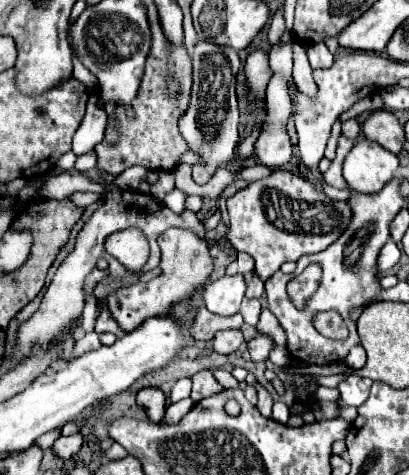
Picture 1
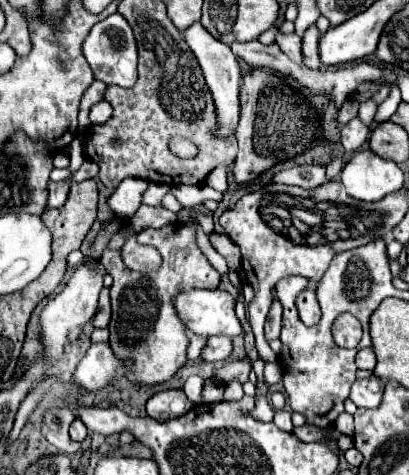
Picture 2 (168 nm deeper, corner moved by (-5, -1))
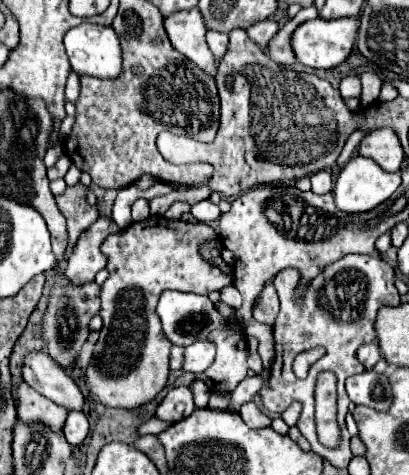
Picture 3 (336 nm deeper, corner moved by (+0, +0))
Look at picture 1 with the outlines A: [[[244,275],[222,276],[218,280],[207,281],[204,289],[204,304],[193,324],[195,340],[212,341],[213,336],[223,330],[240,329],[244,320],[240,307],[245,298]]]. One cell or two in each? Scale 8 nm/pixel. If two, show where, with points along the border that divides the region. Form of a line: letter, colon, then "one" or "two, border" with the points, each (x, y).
A: two, border (204, 307), (222, 316), (231, 315), (236, 312), (239, 313)

